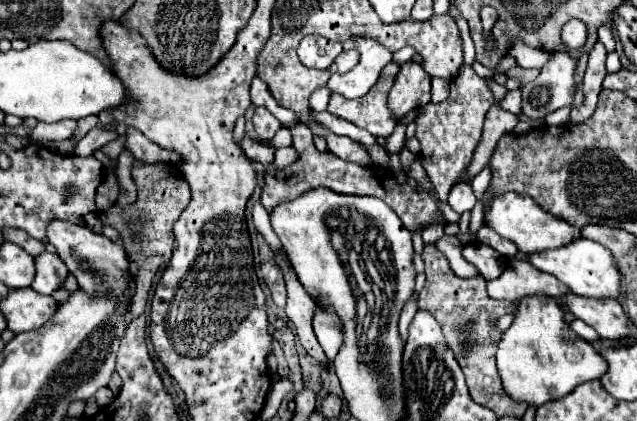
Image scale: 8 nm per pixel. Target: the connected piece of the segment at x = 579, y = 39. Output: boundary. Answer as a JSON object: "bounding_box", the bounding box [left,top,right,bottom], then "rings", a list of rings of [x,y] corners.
{"bounding_box":[562,20,588,49],"rings":[[[568,20],[564,24],[562,30],[562,42],[566,44],[566,48],[578,49],[586,44],[588,38],[588,30],[580,20]]]}

